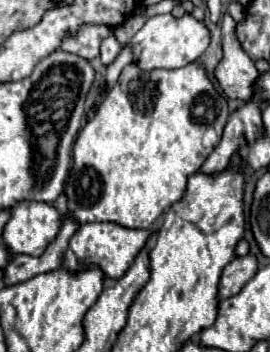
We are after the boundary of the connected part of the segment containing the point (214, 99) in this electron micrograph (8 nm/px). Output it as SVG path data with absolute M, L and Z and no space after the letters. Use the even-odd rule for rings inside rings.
M126 65L120 73L120 79L116 81L116 85L112 87L112 93L108 93L108 97L102 101L98 113L94 115L94 119L90 119L78 133L78 139L74 143L74 165L72 165L72 173L70 173L70 179L66 183L66 189L64 189L64 195L68 199L68 211L72 215L72 219L78 223L78 225L84 225L84 223L102 223L102 221L108 221L108 223L116 223L116 225L122 225L122 227L128 227L128 229L148 229L152 227L152 223L156 223L162 215L162 211L166 211L170 205L174 205L176 201L180 201L180 197L184 195L184 189L186 189L186 181L190 175L194 175L200 165L206 161L206 157L212 153L212 149L220 143L220 137L222 137L222 131L224 131L224 125L226 125L226 119L228 119L228 105L226 105L226 99L222 97L222 93L214 87L214 83L210 81L210 77L206 75L206 71L200 67L200 65L186 65L186 67L180 67L180 69L174 69L174 71L166 71L166 69L154 69L150 73L144 73L140 69L136 69L136 65Z

